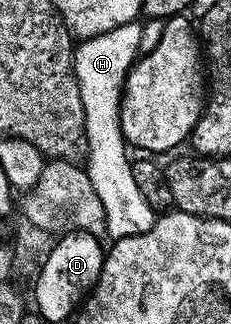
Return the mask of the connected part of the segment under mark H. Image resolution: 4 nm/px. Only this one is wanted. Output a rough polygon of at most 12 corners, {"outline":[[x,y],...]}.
{"outline":[[135,21],[79,42],[74,79],[94,163],[132,161],[122,93],[143,50]]}

